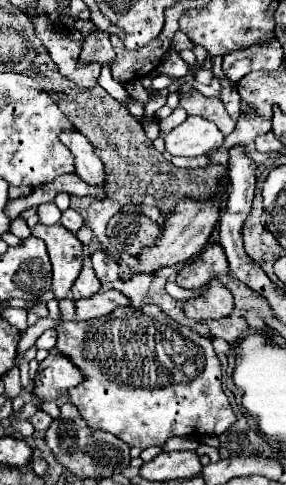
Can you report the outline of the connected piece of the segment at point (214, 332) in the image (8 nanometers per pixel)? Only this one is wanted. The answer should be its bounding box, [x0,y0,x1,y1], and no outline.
[206,314,248,342]

